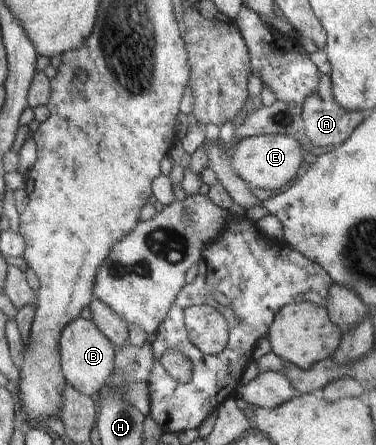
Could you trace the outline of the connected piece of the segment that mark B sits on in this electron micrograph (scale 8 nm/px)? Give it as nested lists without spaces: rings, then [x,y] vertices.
[[[79,317],[70,322],[60,340],[62,369],[66,381],[78,391],[89,396],[99,394],[112,376],[116,365],[116,351],[112,342],[92,320]]]

